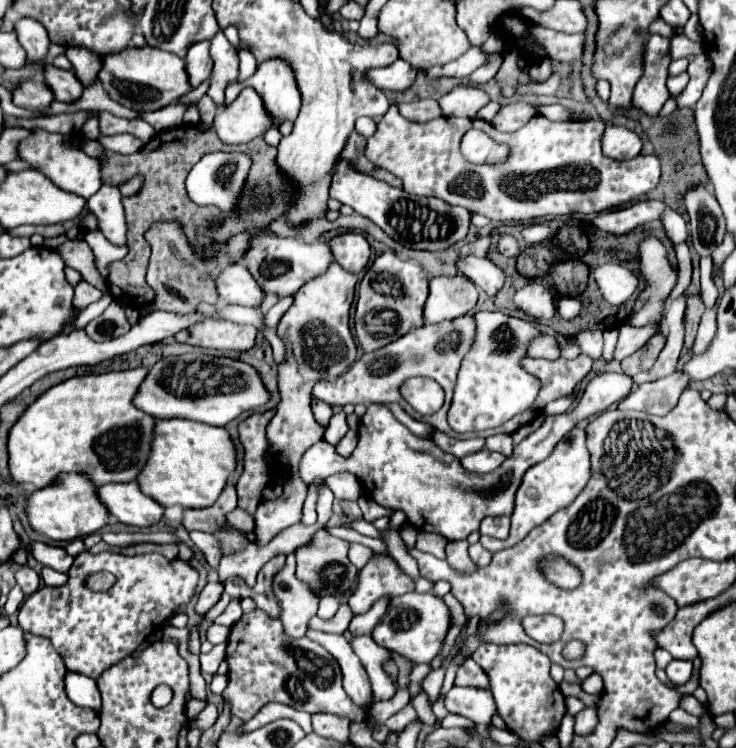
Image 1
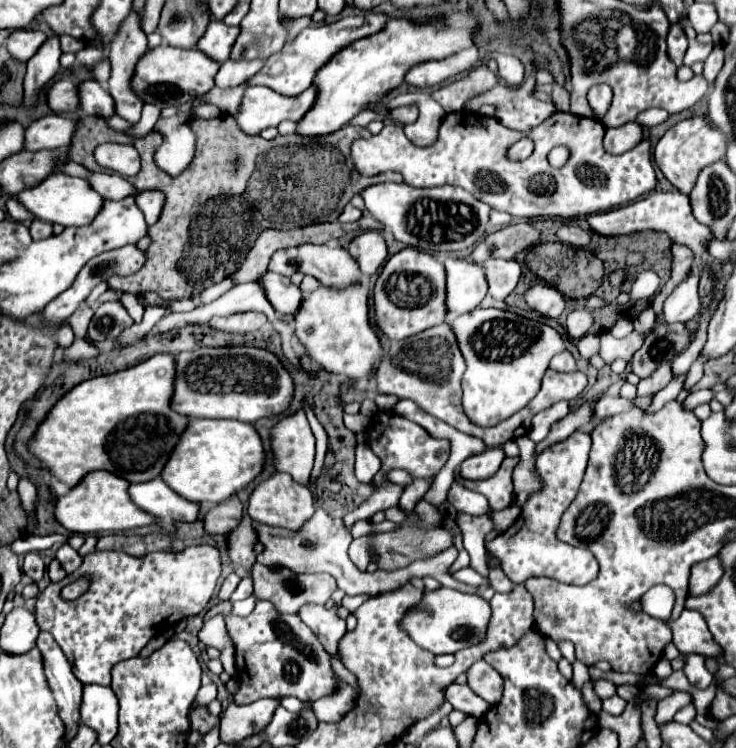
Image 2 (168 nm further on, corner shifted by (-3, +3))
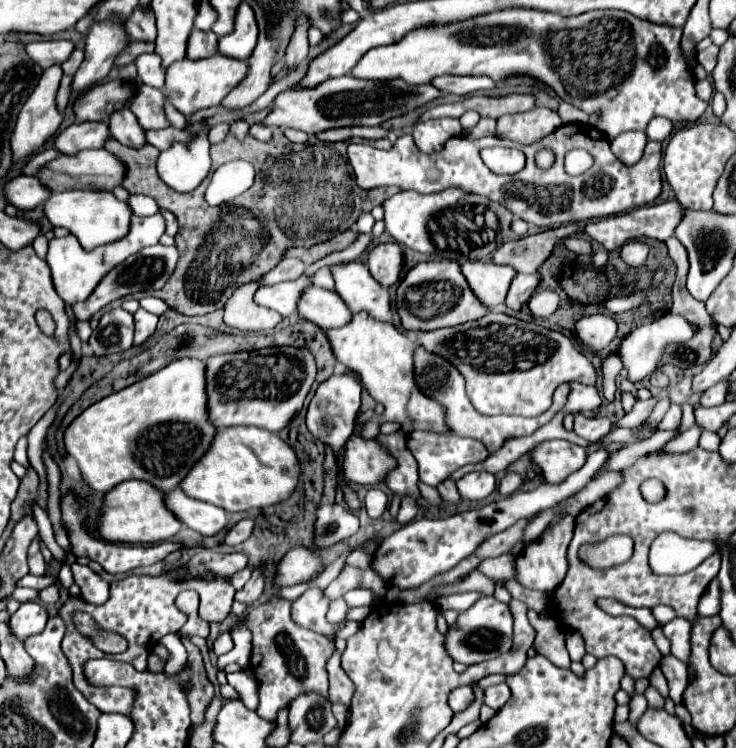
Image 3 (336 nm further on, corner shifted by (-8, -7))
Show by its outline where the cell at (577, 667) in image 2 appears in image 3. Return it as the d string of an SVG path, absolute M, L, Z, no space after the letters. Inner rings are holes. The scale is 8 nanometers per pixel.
M568 632L568 636L566 636L566 646L568 646L570 658L576 660L576 662L580 662L582 656L586 654L586 650L584 650L584 640L578 638L576 632Z

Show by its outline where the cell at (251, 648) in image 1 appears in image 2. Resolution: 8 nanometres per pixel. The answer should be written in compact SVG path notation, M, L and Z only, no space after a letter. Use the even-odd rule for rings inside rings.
M259 600L253 612L245 618L229 616L231 602L219 602L205 614L205 620L223 612L227 632L235 644L235 676L239 690L233 696L237 704L251 704L259 698L285 698L295 696L303 702L315 702L323 696L337 692L339 684L331 668L331 656L325 652L317 636L293 614L279 614L267 600Z

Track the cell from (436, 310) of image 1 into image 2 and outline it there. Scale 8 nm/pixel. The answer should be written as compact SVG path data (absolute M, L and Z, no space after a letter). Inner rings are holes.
M447 258L443 262L447 272L447 322L475 310L487 294L487 282L479 264L469 264L461 258Z

